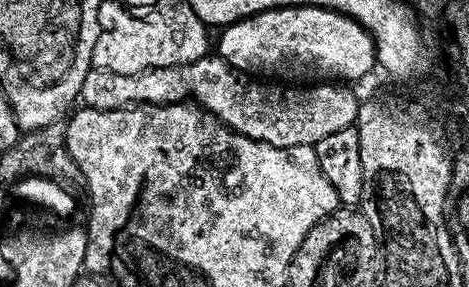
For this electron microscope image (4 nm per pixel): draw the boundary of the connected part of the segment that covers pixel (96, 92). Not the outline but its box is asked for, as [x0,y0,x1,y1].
[80,55,362,147]

